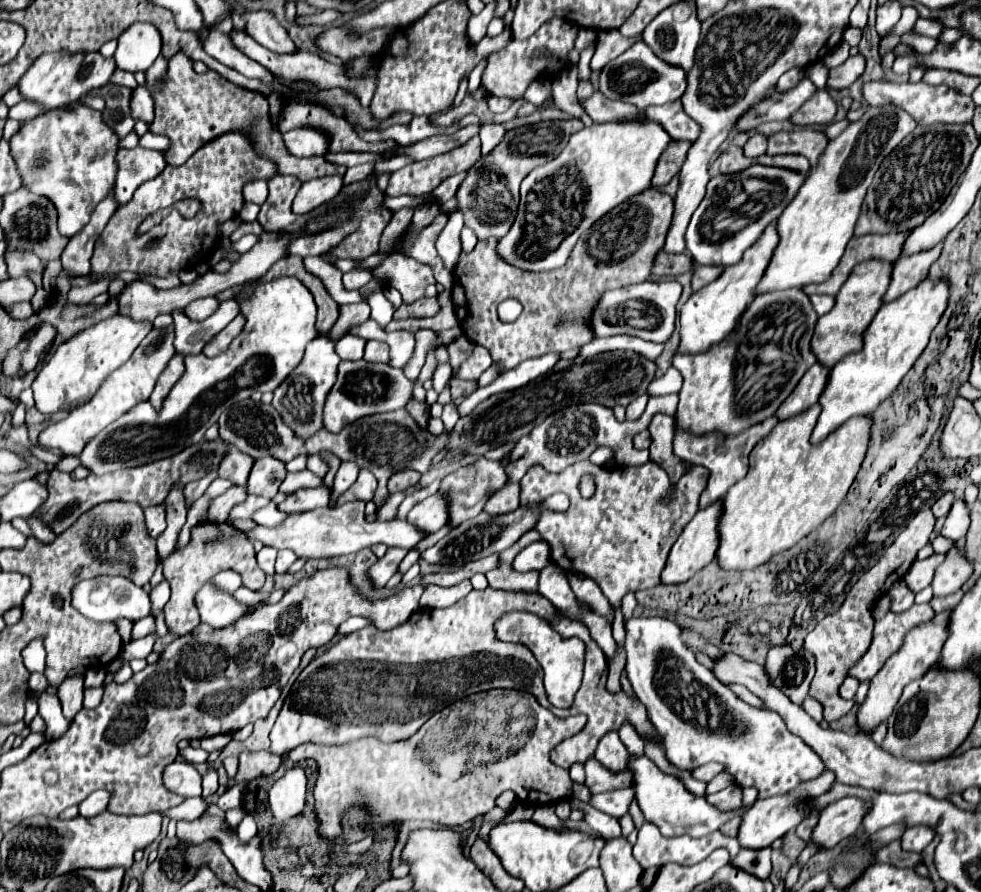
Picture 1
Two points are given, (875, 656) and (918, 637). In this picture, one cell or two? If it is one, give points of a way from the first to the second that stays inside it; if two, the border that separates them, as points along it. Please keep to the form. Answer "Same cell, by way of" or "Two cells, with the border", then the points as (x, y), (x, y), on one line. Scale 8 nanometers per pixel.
Two cells, with the border (875, 676), (885, 665), (885, 662), (897, 650), (901, 649), (905, 636), (913, 628), (928, 620)

